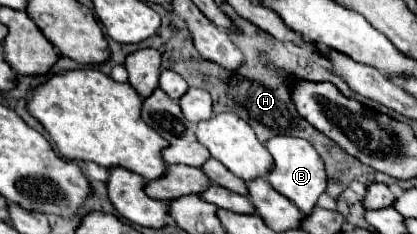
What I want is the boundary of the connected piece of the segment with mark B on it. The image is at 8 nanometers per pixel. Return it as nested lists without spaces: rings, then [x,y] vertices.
[[[277,135],[273,139],[269,139],[267,143],[269,153],[275,159],[275,169],[265,177],[275,191],[279,191],[281,195],[285,195],[289,201],[293,201],[305,215],[309,215],[313,211],[313,207],[317,205],[317,199],[321,193],[325,193],[327,189],[327,175],[325,175],[325,167],[323,167],[323,159],[319,157],[319,153],[309,145],[309,141],[299,139],[299,137],[287,137],[287,135]]]

